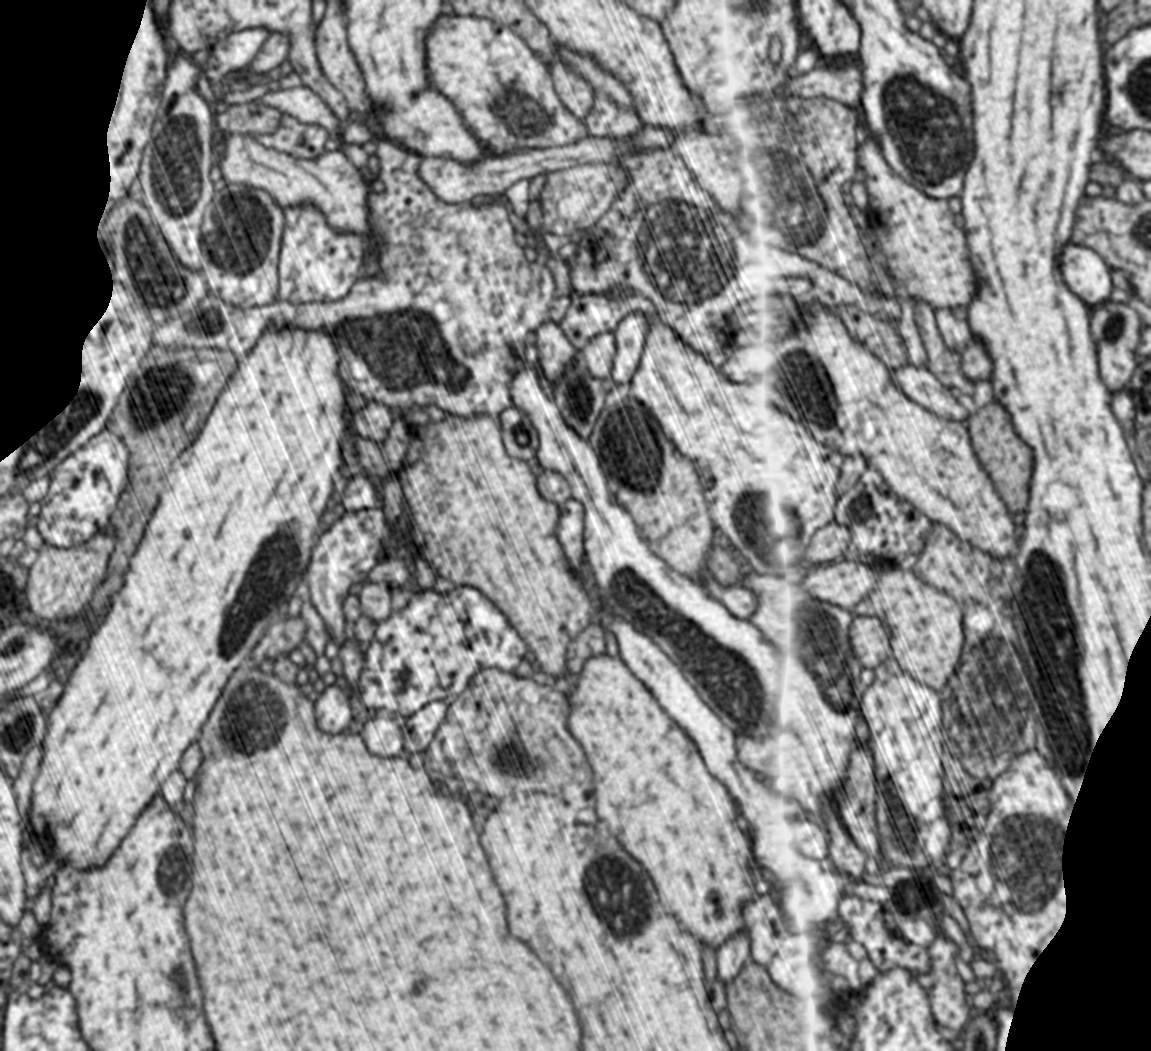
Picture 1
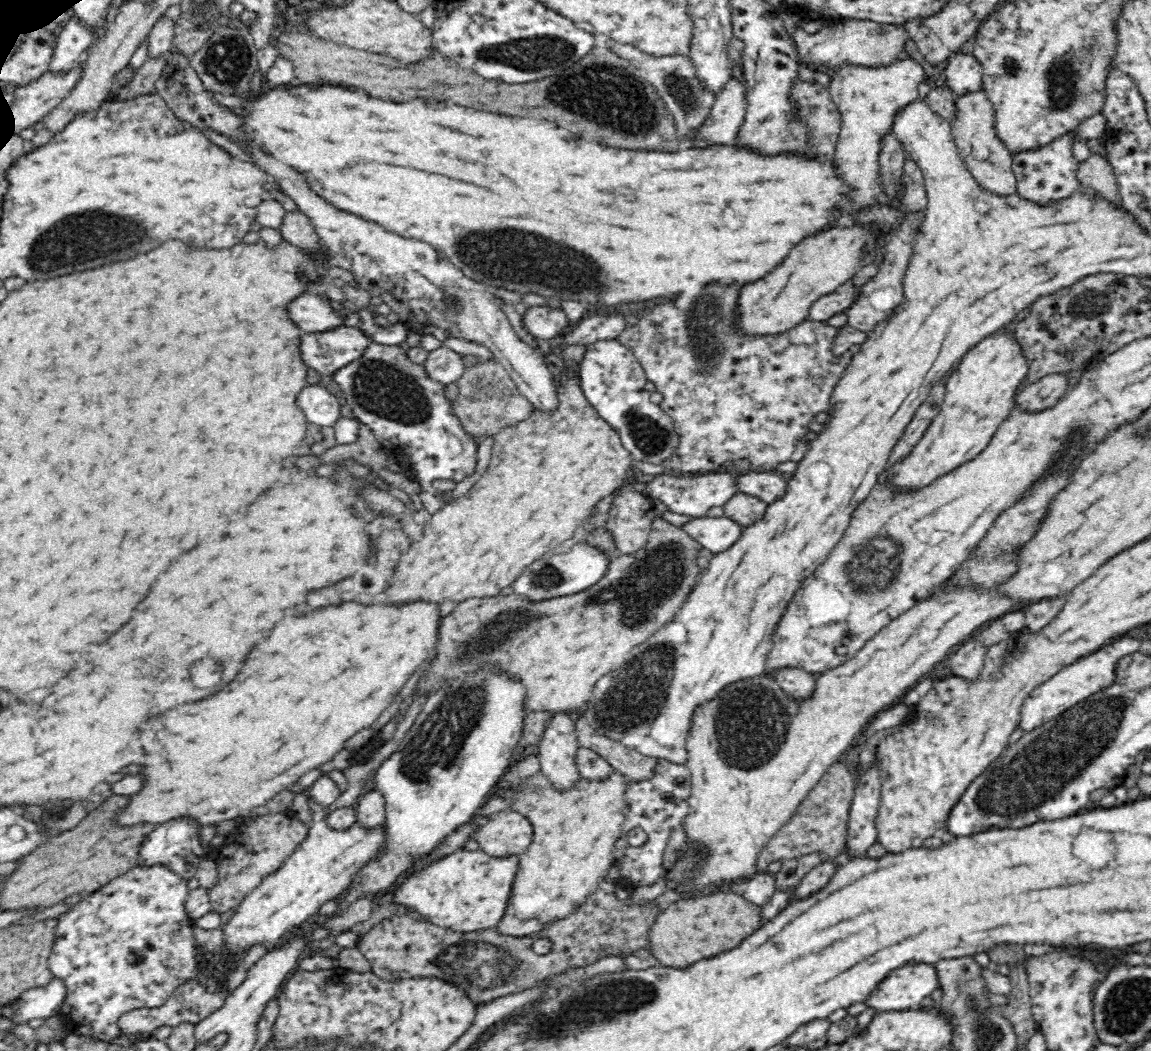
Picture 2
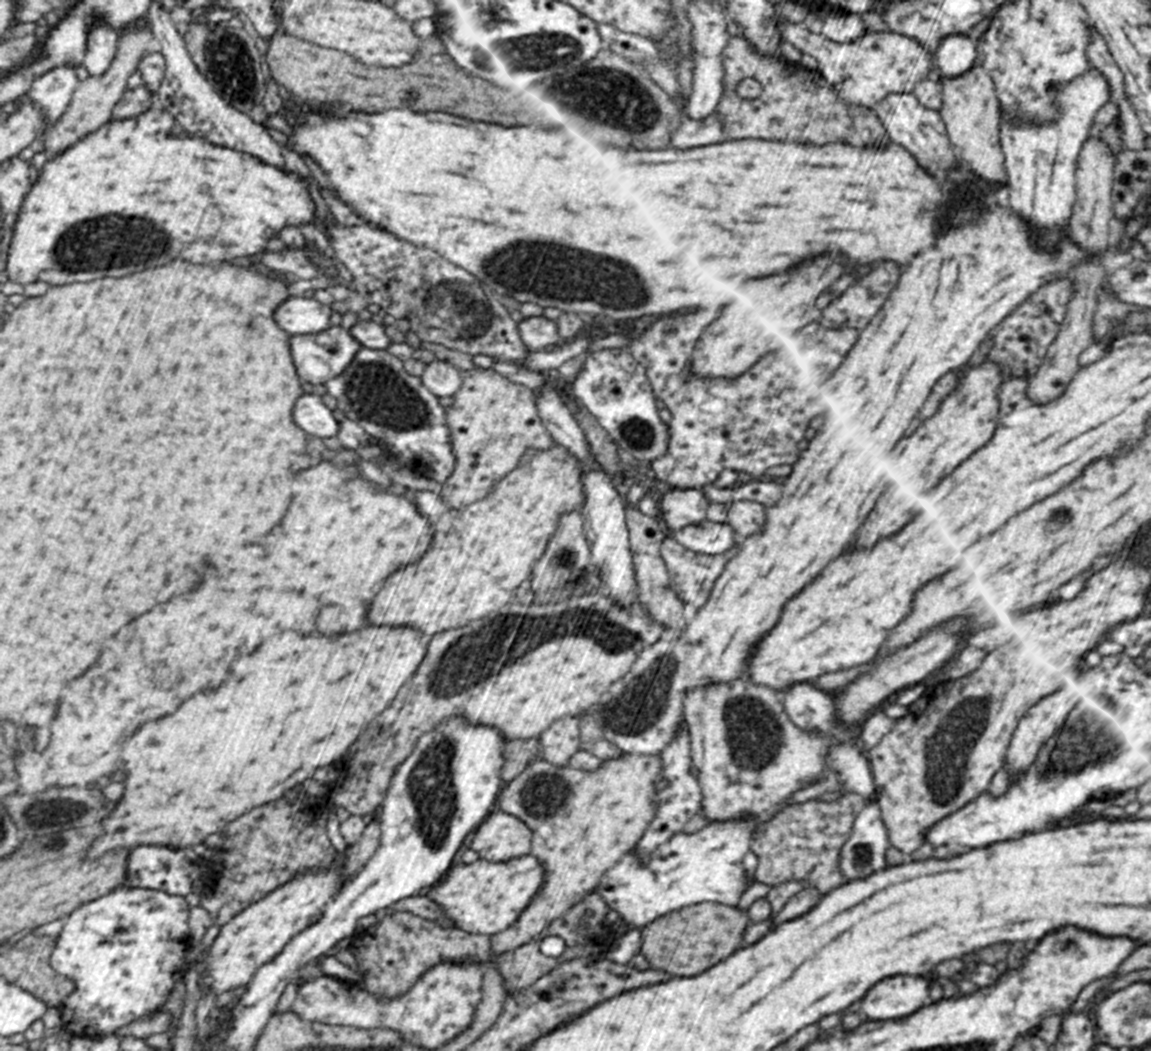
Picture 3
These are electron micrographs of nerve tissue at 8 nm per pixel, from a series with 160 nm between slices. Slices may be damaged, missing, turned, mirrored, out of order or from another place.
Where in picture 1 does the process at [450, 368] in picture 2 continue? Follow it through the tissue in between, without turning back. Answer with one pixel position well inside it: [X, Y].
[376, 600]

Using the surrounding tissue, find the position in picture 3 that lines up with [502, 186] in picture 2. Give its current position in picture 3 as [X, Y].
[506, 191]

